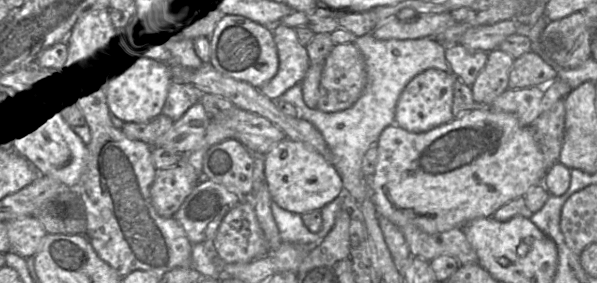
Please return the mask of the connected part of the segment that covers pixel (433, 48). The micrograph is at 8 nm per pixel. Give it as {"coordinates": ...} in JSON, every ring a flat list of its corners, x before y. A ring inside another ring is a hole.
{"coordinates":[[370,33,356,38,353,43,363,56,367,81,361,97,352,107,334,113,311,109,303,100,301,83,288,89,279,99,294,105,300,117,320,132,333,156,333,166,342,180,343,188,359,205,369,196,369,182,367,188,364,184,367,179,361,172,362,160,366,152,376,145,383,130,395,124,395,109,403,89,425,70,451,72,445,59,446,46,434,38,377,40]]}

